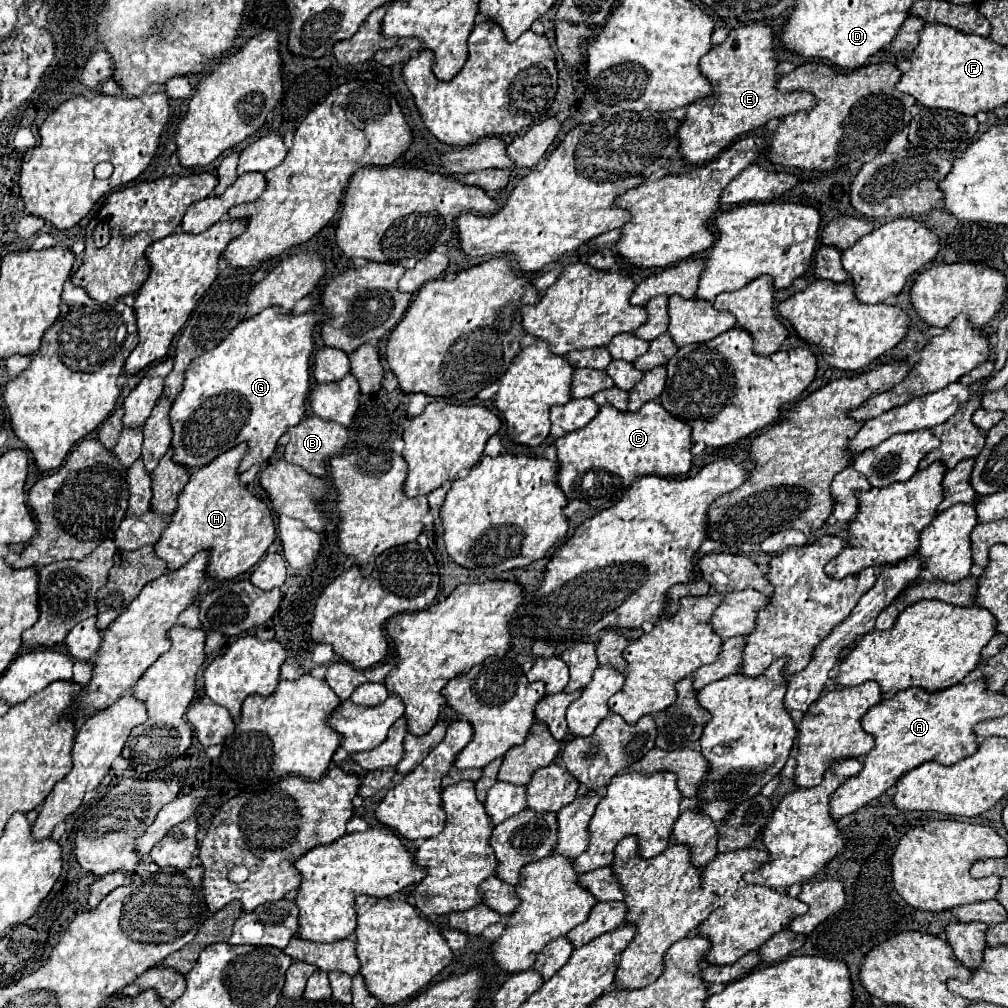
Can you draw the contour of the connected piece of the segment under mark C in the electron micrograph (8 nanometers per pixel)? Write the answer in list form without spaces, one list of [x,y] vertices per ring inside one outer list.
[[[648,401],[636,413],[620,413],[610,405],[602,407],[598,415],[584,427],[572,433],[566,433],[562,439],[554,441],[558,449],[560,473],[558,485],[566,493],[568,499],[590,501],[590,505],[606,509],[612,507],[620,497],[630,489],[632,481],[644,475],[660,475],[660,477],[678,477],[686,475],[692,467],[692,431],[684,421],[672,417],[658,401]]]

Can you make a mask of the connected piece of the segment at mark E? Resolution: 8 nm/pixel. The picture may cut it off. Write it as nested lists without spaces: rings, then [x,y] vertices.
[[[748,23],[748,25],[742,25],[738,29],[732,29],[724,43],[714,45],[700,59],[700,69],[712,81],[714,93],[710,97],[698,99],[694,103],[694,111],[692,111],[692,105],[690,105],[688,113],[686,113],[686,119],[682,121],[682,125],[678,129],[680,153],[688,163],[692,163],[692,165],[708,163],[708,161],[716,159],[720,155],[720,151],[726,149],[728,145],[732,145],[738,137],[754,131],[756,127],[766,125],[770,119],[784,117],[784,115],[790,115],[790,113],[796,113],[796,111],[808,111],[808,109],[812,109],[812,105],[816,105],[816,97],[810,91],[782,93],[780,89],[776,89],[780,75],[776,71],[778,59],[776,59],[774,41],[776,41],[776,35],[774,35],[770,25],[766,25],[766,23]]]

